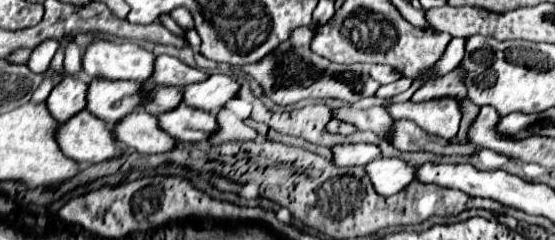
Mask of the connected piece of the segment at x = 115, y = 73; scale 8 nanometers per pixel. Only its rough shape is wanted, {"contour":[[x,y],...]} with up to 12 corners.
{"contour":[[92,43],[80,79],[152,81],[156,55],[136,43]]}

